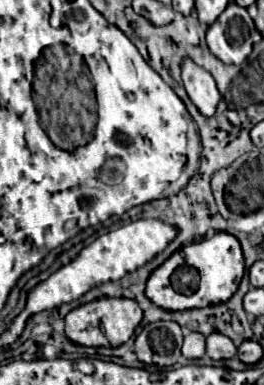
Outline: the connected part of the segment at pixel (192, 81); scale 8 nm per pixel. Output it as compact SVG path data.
M183 57L181 77L183 77L185 91L187 91L189 99L193 101L193 105L203 115L213 115L213 111L217 109L217 103L221 101L213 75L209 75L209 71L205 71L197 63L193 63L189 57Z

